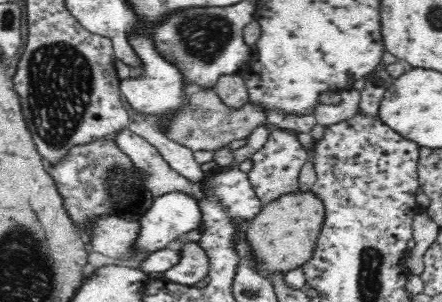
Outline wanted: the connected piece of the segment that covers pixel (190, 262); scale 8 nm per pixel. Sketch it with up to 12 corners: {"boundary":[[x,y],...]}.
{"boundary":[[197,243],[180,247],[178,265],[164,278],[193,286],[209,272],[208,258]]}

